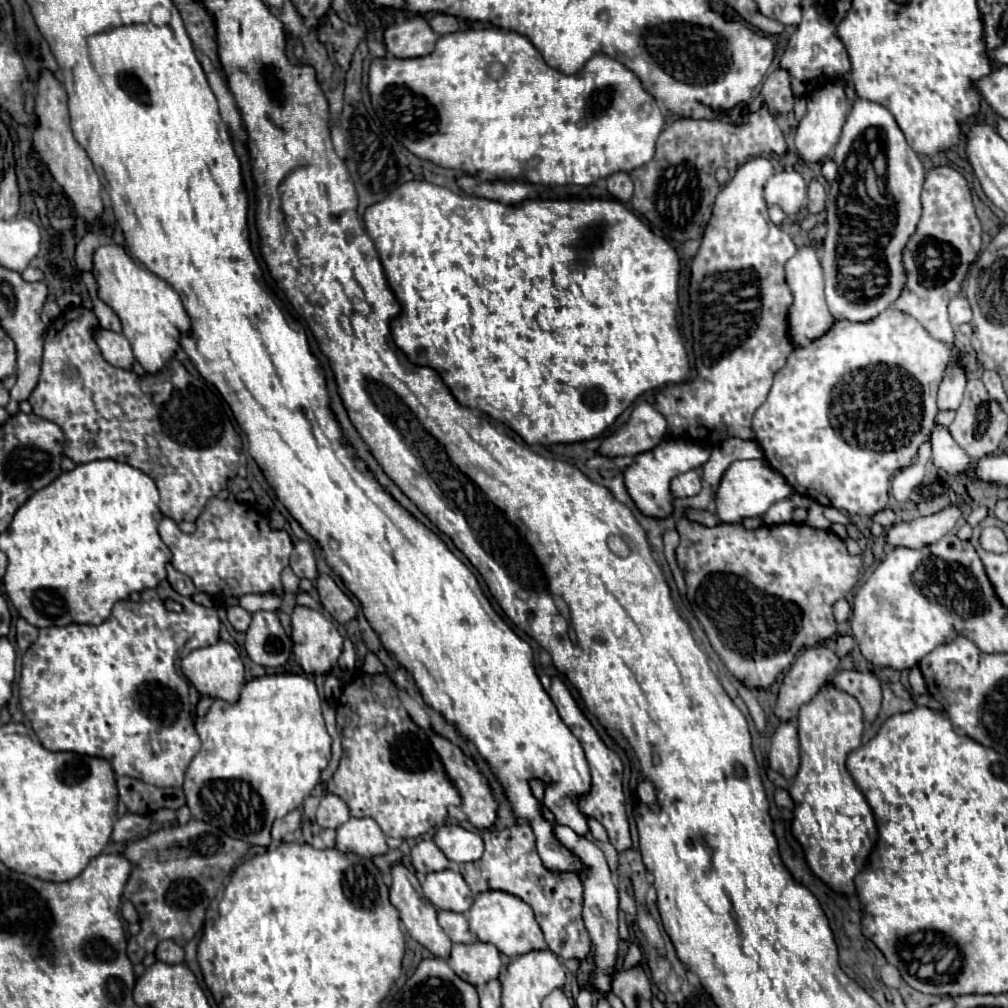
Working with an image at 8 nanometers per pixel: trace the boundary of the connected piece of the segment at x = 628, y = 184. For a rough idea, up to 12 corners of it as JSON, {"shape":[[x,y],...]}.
{"shape":[[627,172],[607,178],[613,198],[627,204],[633,196],[633,182]]}

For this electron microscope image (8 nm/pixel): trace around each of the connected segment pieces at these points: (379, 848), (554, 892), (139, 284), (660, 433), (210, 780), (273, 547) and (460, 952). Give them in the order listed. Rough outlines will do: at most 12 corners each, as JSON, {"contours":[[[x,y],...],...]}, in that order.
{"contours":[[[373,818],[337,828],[335,848],[373,858],[389,852]],[[531,826],[483,830],[481,860],[459,866],[473,894],[533,908],[553,954],[585,960],[575,872],[541,862]],[[123,246],[95,252],[99,298],[157,374],[191,320],[179,294]],[[641,402],[605,438],[603,456],[637,456],[665,436],[665,418]],[[253,678],[195,722],[193,818],[247,844],[331,760],[322,699]],[[211,498],[197,518],[205,548],[179,546],[171,564],[199,592],[283,596],[293,550],[253,506]],[[485,942],[455,944],[447,964],[461,980],[485,986],[503,966]]]}

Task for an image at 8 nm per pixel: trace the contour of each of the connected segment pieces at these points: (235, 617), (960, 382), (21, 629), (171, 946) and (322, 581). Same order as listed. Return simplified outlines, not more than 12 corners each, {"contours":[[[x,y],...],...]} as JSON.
{"contours":[[[241,606],[227,608],[227,618],[237,632],[247,632],[251,614]],[[961,364],[947,368],[939,386],[939,410],[957,410],[965,392]],[[17,620],[17,646],[25,652],[37,640],[39,630],[27,620]],[[163,940],[155,956],[165,964],[181,964],[183,948]],[[329,574],[317,578],[323,608],[339,624],[355,618],[355,602]]]}

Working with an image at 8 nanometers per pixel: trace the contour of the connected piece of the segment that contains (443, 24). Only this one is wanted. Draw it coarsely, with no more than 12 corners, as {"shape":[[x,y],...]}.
{"shape":[[437,14],[429,20],[435,34],[457,32],[457,18]]}

